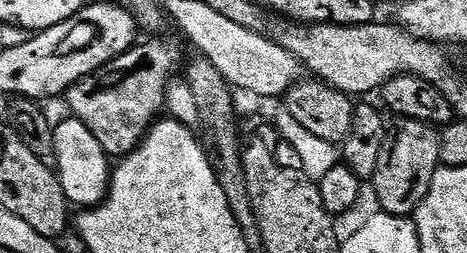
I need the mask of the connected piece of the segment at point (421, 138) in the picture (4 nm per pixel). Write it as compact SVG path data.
M395 119L384 138L380 162L376 162L376 174L372 181L374 196L378 199L377 207L393 216L413 217L420 202L424 202L424 194L428 194L432 186L432 178L440 167L439 158L438 132L431 125Z

